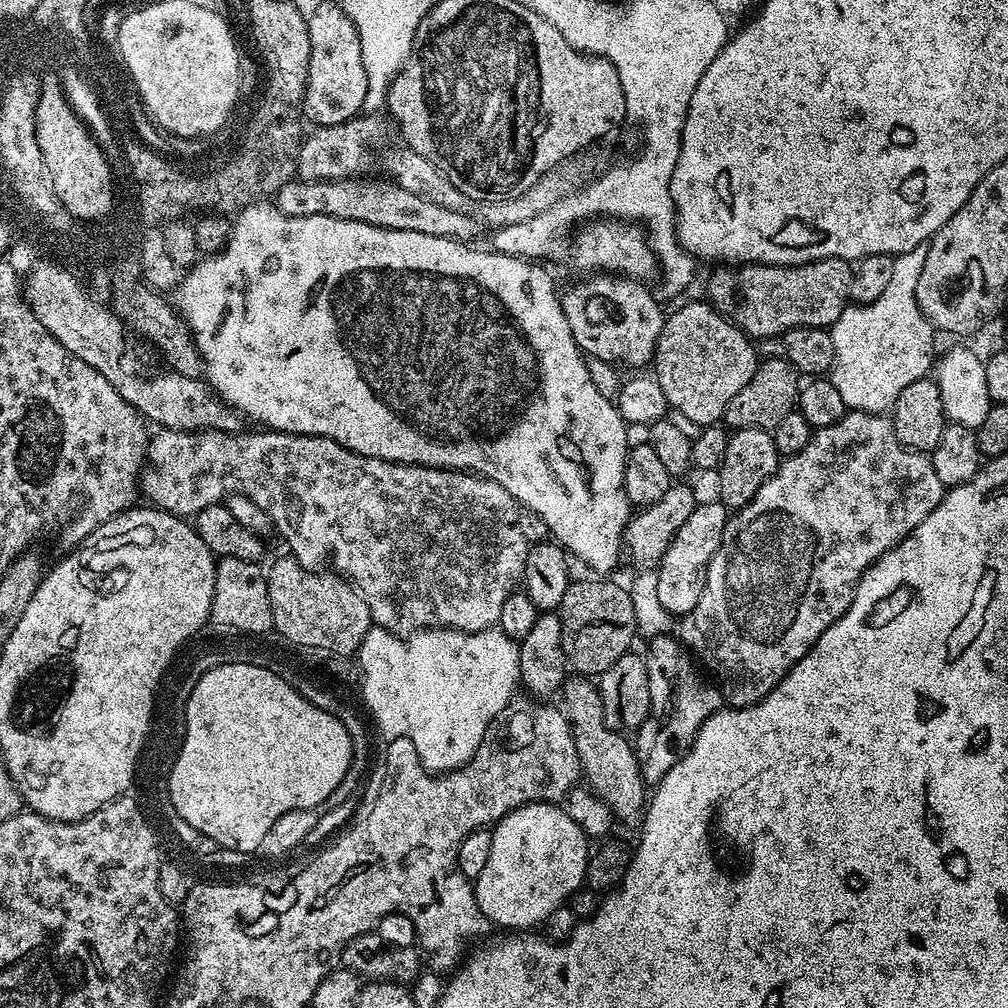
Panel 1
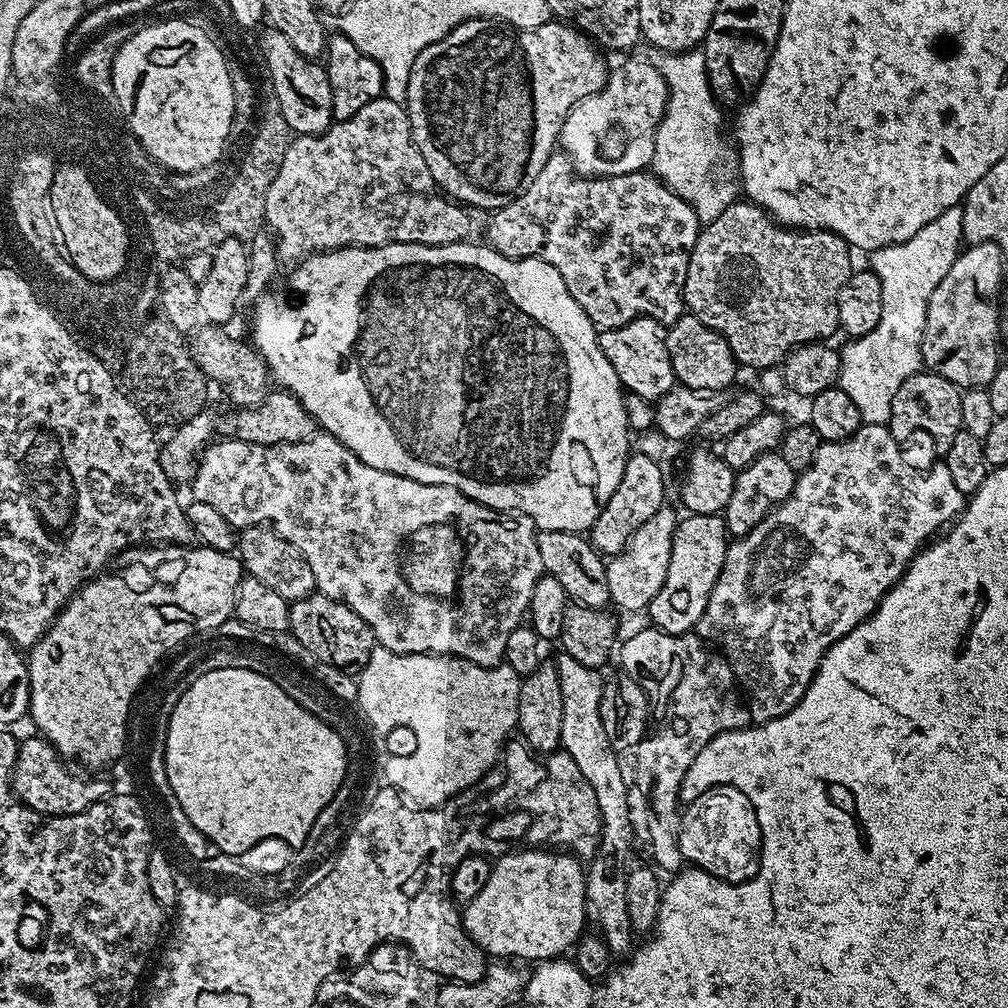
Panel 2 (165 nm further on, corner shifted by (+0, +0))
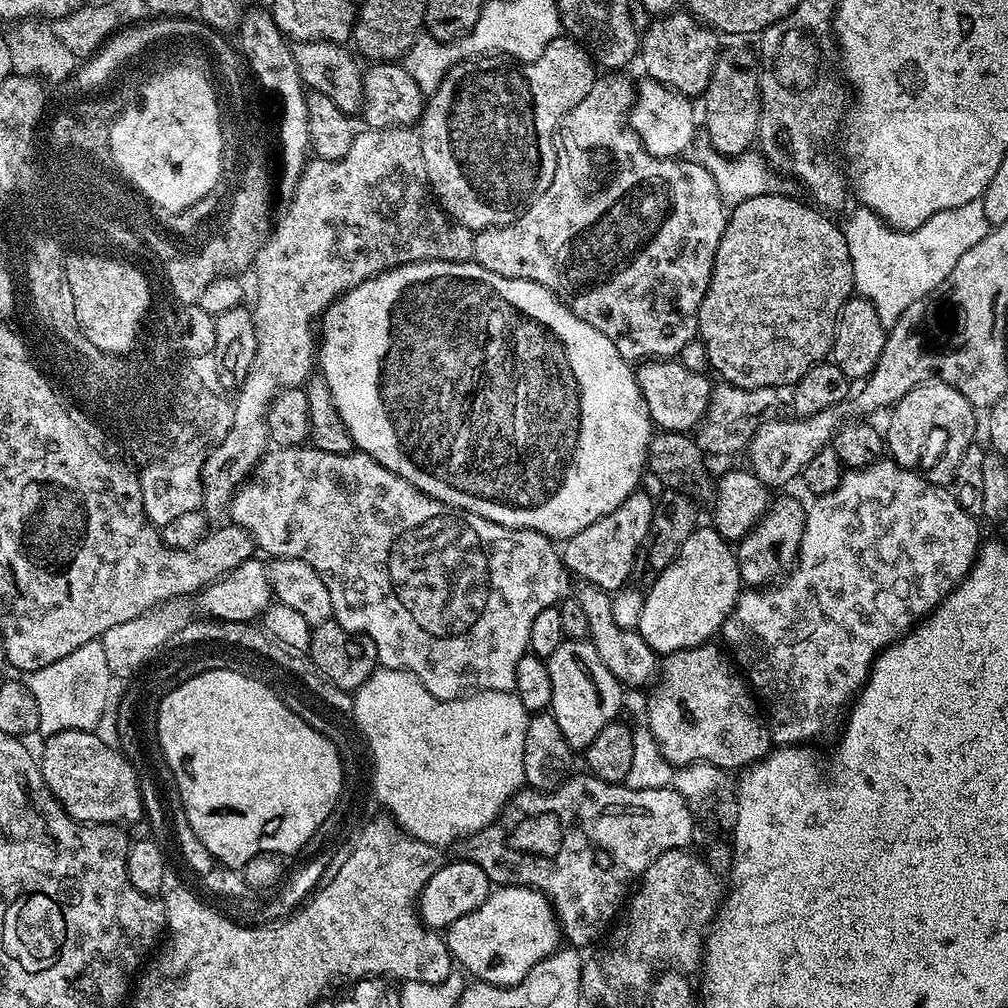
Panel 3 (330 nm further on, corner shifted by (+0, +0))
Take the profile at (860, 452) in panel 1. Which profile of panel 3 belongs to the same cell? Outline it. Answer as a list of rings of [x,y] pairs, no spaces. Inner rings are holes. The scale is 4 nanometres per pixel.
[[[881,458],[865,468],[845,471],[844,481],[834,491],[825,496],[817,496],[811,501],[812,508],[810,504],[804,517],[800,554],[791,571],[771,586],[765,588],[756,586],[751,590],[741,591],[731,614],[726,618],[722,629],[722,637],[724,636],[725,640],[723,643],[766,709],[768,715],[766,723],[772,734],[773,745],[800,746],[805,742],[812,742],[815,736],[822,735],[836,719],[839,721],[842,709],[867,682],[868,671],[872,668],[876,657],[885,648],[903,638],[907,632],[911,632],[928,613],[933,612],[964,581],[966,574],[972,568],[982,543],[980,528],[976,525],[979,524],[977,517],[966,514],[966,510],[958,506],[955,495],[947,487],[932,484],[918,473],[919,471],[902,467],[891,458]]]

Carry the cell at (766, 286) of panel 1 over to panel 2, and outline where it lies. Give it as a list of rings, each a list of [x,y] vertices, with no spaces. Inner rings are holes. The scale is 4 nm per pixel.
[[[737,202],[722,210],[722,214],[701,231],[694,250],[688,254],[684,302],[698,322],[726,338],[737,365],[772,368],[776,364],[777,367],[792,349],[837,335],[838,298],[854,271],[851,254],[850,245],[832,232],[789,230],[756,204]]]

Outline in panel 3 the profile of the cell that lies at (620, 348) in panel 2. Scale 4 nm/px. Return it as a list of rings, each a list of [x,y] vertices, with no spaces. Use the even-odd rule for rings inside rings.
[[[676,358],[645,360],[635,365],[634,371],[646,410],[657,429],[688,434],[707,416],[714,384],[705,373],[686,370]]]

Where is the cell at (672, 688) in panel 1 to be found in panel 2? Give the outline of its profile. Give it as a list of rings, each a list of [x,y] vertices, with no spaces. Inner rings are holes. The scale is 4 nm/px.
[[[655,626],[647,627],[619,645],[618,660],[620,656],[625,673],[639,674],[649,685],[656,684],[654,719],[638,749],[639,783],[648,791],[648,804],[653,812],[652,856],[656,859],[655,867],[661,873],[675,874],[686,864],[679,849],[680,787],[686,778],[686,770],[690,770],[694,758],[698,758],[700,751],[715,736],[749,727],[750,717],[732,667],[723,656],[713,654],[699,635],[675,636]]]

